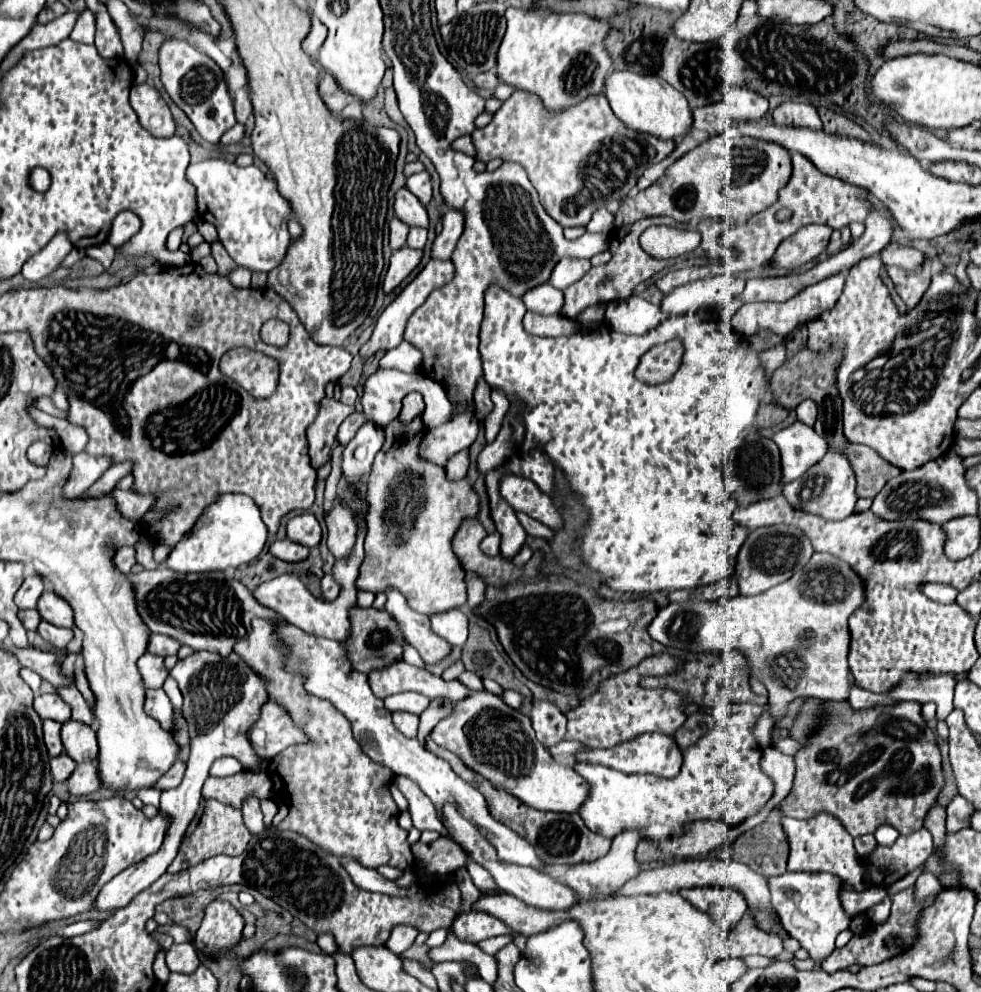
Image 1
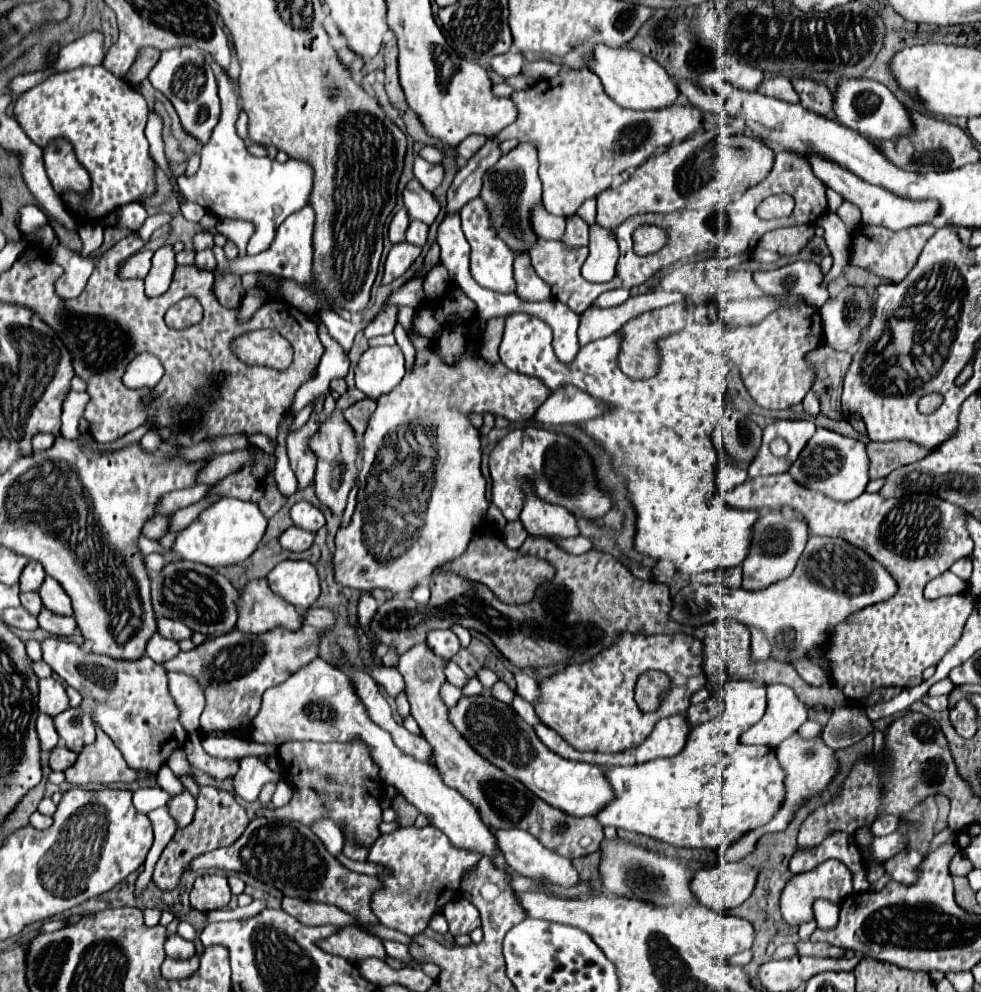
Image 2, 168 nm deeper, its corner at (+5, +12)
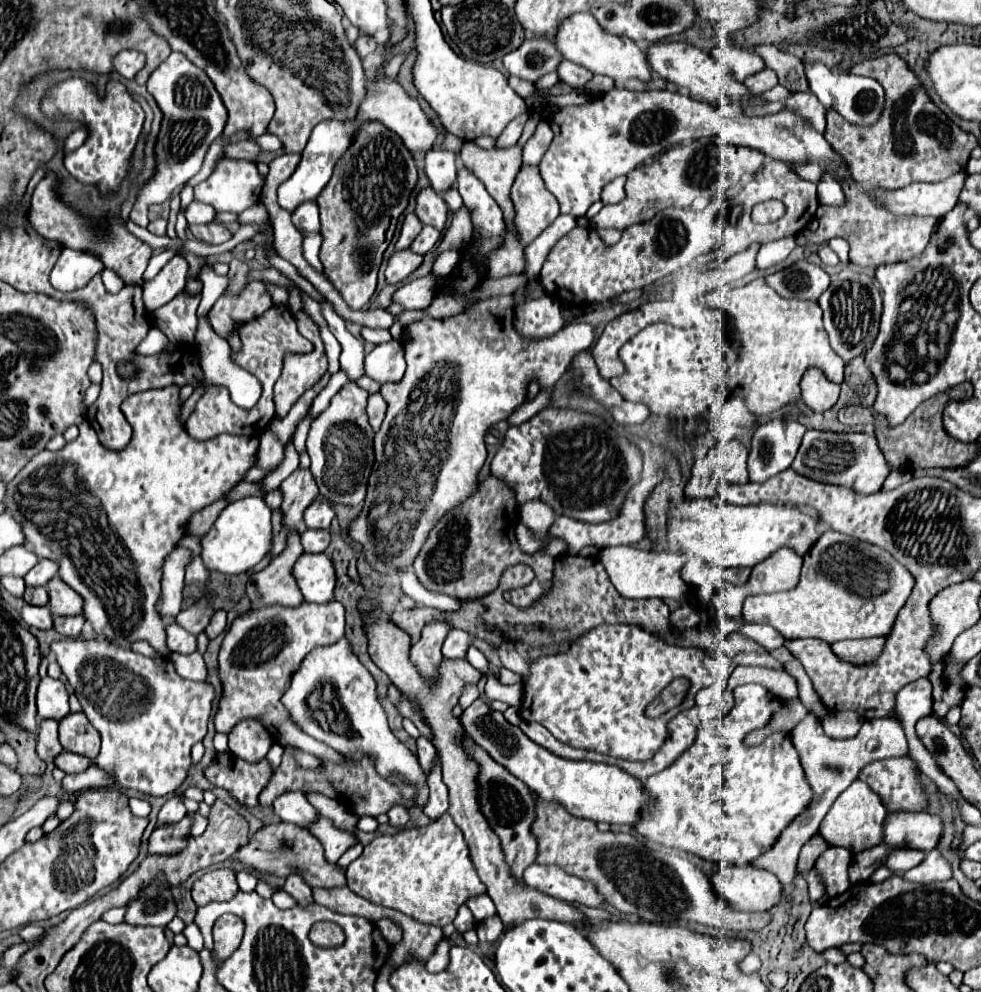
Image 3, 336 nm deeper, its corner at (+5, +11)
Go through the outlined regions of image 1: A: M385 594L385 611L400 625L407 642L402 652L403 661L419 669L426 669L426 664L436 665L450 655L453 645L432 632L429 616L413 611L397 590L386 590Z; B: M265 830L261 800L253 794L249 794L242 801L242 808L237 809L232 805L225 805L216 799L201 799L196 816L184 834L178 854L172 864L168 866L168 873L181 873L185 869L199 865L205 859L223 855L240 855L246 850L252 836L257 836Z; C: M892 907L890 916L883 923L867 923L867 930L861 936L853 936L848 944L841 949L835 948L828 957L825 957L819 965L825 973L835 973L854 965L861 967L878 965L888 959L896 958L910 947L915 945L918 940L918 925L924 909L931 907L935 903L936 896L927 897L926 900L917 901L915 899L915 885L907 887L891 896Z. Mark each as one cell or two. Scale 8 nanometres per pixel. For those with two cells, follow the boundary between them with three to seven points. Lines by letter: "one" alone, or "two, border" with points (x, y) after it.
A: two, border (407, 642), (417, 650), (419, 656), (426, 663)
B: two, border (241, 809), (243, 823), (253, 835)
C: one

